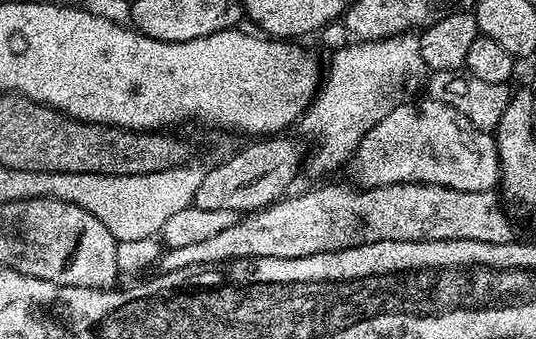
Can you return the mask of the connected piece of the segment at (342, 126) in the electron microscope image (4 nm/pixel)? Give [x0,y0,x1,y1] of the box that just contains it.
[299,32,426,173]

